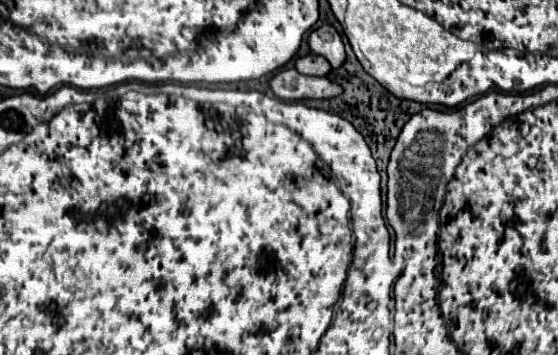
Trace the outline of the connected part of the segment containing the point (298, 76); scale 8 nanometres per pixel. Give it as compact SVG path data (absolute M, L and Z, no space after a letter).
M295 68L281 70L271 80L271 90L281 100L311 100L311 98L335 98L341 94L341 86L327 76L307 76Z

